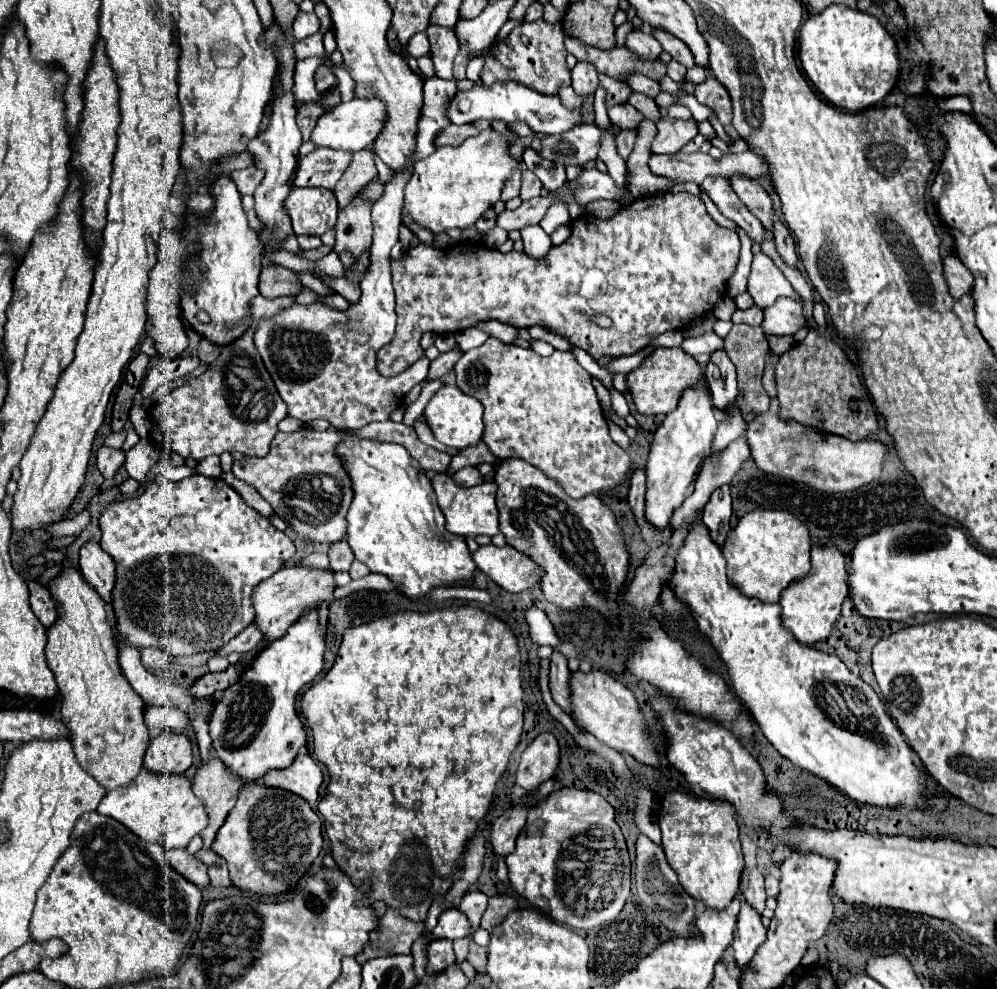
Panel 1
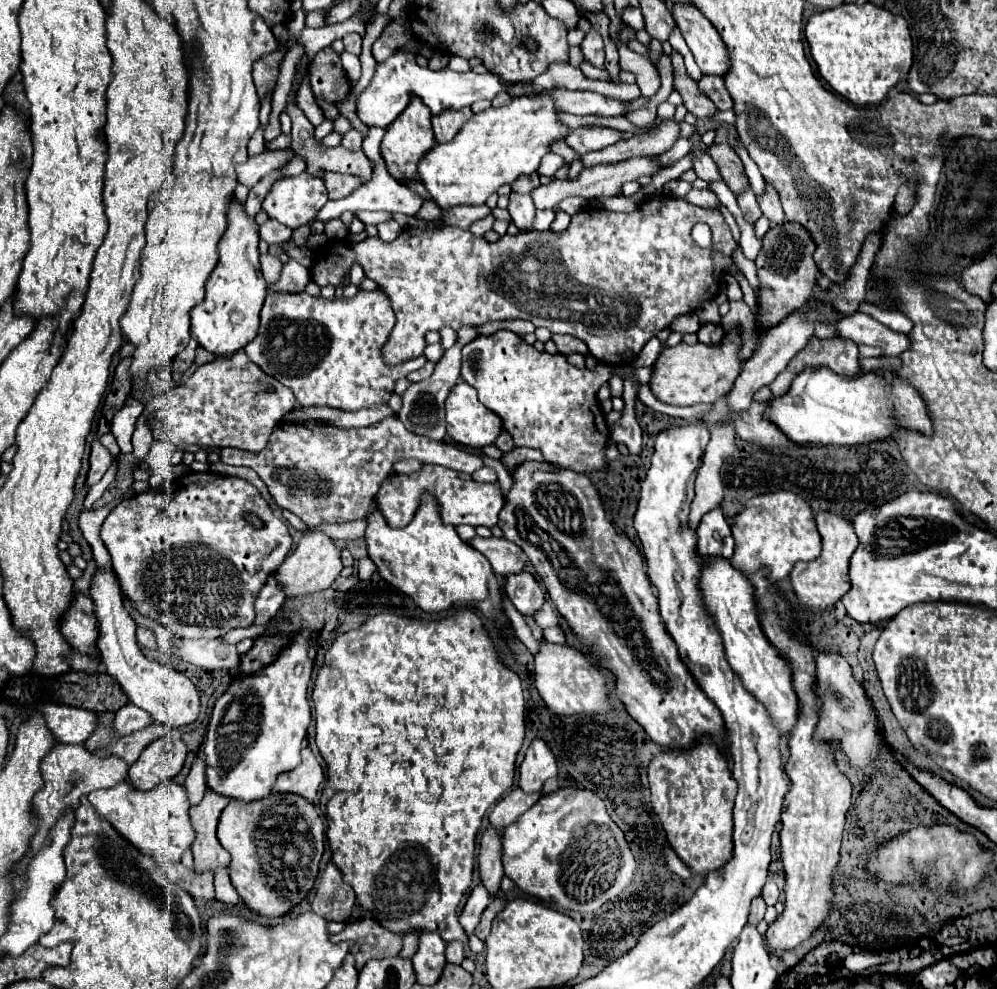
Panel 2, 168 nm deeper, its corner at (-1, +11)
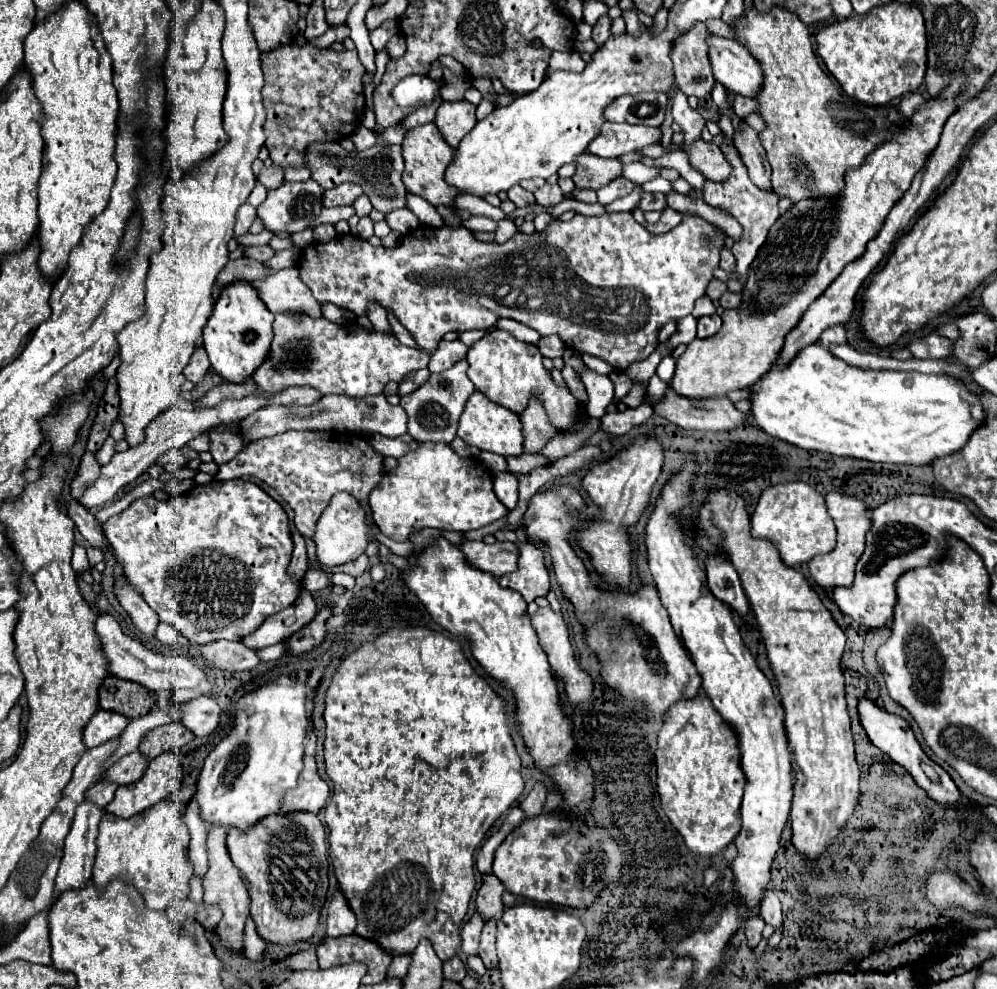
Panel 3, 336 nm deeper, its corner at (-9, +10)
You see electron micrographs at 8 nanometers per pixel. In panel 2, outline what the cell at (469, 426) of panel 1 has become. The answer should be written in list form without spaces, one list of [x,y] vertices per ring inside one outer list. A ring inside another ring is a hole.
[[[460,381],[448,395],[446,423],[448,435],[468,447],[492,445],[502,431],[502,419],[478,401],[476,389],[466,381]]]

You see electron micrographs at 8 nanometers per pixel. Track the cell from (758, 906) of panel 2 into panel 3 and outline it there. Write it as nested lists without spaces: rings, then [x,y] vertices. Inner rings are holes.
[[[754,916],[750,920],[746,920],[746,938],[748,938],[748,946],[758,946],[758,942],[762,940],[762,930],[764,930],[764,918],[762,916]]]

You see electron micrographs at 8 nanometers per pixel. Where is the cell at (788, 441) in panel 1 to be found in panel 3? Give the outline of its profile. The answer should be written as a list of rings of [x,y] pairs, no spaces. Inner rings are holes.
[[[668,388],[662,402],[656,406],[656,414],[678,424],[684,430],[734,430],[750,424],[750,414],[740,412],[726,396],[708,400],[690,400]]]

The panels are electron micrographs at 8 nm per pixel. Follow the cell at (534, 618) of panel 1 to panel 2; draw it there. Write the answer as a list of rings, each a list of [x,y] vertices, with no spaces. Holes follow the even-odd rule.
[[[526,569],[520,573],[506,575],[504,591],[522,615],[532,615],[544,603],[544,591],[540,589],[534,575]]]

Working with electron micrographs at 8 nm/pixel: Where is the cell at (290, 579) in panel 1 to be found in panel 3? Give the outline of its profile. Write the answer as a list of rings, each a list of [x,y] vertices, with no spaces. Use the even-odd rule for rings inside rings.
[[[344,492],[336,494],[336,498],[332,498],[330,506],[324,510],[324,514],[318,520],[314,542],[316,542],[316,558],[326,568],[342,566],[346,562],[356,560],[364,552],[364,548],[368,546],[364,508],[358,504],[358,500],[344,494]]]

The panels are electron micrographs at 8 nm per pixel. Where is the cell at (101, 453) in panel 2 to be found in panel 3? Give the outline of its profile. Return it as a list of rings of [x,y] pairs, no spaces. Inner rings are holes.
[[[86,452],[82,456],[80,462],[80,470],[76,474],[76,478],[70,484],[70,494],[78,500],[80,494],[84,494],[84,490],[88,490],[88,486],[92,486],[92,482],[100,476],[100,464],[96,462],[96,452]]]

